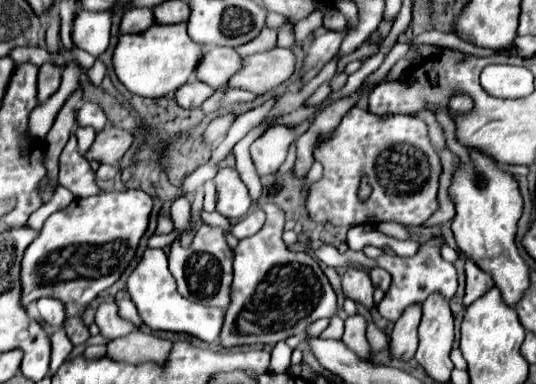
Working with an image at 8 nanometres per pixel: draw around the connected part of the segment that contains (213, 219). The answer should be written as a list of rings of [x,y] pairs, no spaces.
[[[204,210],[201,212],[202,219],[205,223],[207,223],[210,226],[215,227],[221,227],[225,231],[225,233],[228,233],[231,228],[230,221],[219,214],[217,211],[214,211],[212,213],[205,212]]]

